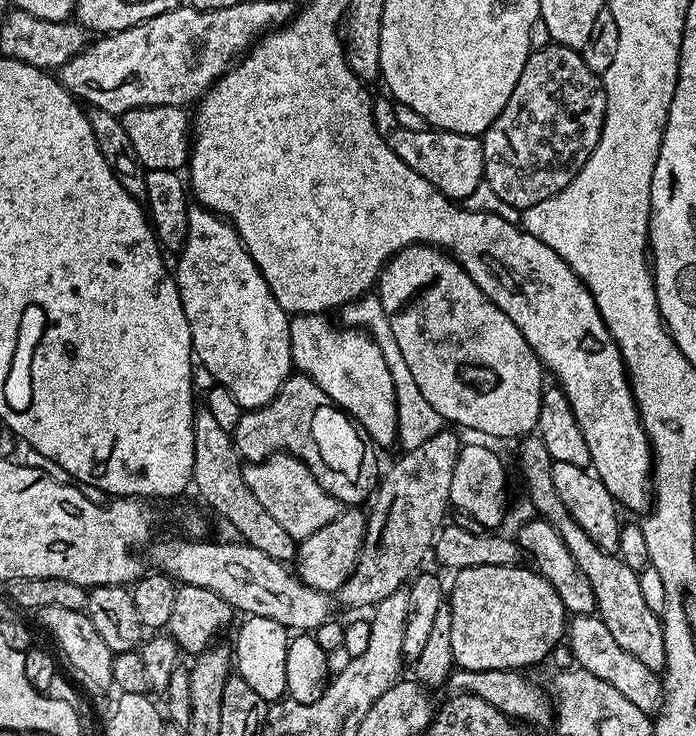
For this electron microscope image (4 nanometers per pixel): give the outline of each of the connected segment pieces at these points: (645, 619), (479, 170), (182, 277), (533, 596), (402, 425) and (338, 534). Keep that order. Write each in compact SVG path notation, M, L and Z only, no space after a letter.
M529 434L519 441L520 444L520 476L524 479L524 488L528 491L528 500L539 519L545 520L555 532L560 535L570 558L586 574L590 586L594 590L596 599L595 615L606 622L606 630L614 637L614 642L627 650L631 656L638 658L645 666L650 666L657 674L663 673L666 662L666 646L664 645L664 625L661 617L646 606L642 589L639 585L640 577L637 569L632 569L621 557L616 554L609 554L600 549L574 522L570 510L566 510L566 502L558 498L554 490L554 474L552 473L552 458L546 452L546 446L536 434Z
M391 99L372 101L372 117L378 134L382 134L382 142L414 170L414 174L422 174L434 190L438 190L447 200L464 202L467 196L475 194L484 184L484 141L480 136L467 136L453 132L433 131L432 144L420 144L421 133L406 130L396 117L396 109Z
M192 206L188 209L186 242L180 247L174 275L182 298L182 310L186 310L186 322L190 322L190 338L195 359L209 372L215 383L226 386L242 410L266 406L278 394L293 371L290 354L289 313L274 298L266 278L244 249L240 235L225 217L208 208Z
M474 566L455 573L456 581L450 584L450 639L454 645L456 668L466 670L526 670L530 664L544 660L566 636L566 613L562 598L546 582L546 578L531 567Z
M365 294L358 300L345 304L339 309L338 320L341 325L358 328L368 333L373 342L382 350L382 358L386 358L386 366L390 370L390 378L394 380L396 387L396 413L398 414L398 430L396 438L399 447L404 452L414 450L414 446L422 446L426 438L434 438L434 434L445 431L446 422L426 398L422 398L422 390L418 390L418 385L414 383L414 377L406 367L406 362L402 358L402 350L398 350L398 342L394 339L394 330L390 330L388 315L382 310L382 302L379 295Z
M356 506L341 511L334 522L322 526L322 530L317 530L315 534L310 534L310 538L297 543L294 559L294 575L297 580L319 592L339 593L342 582L346 582L360 557L366 523L365 513L360 511Z

